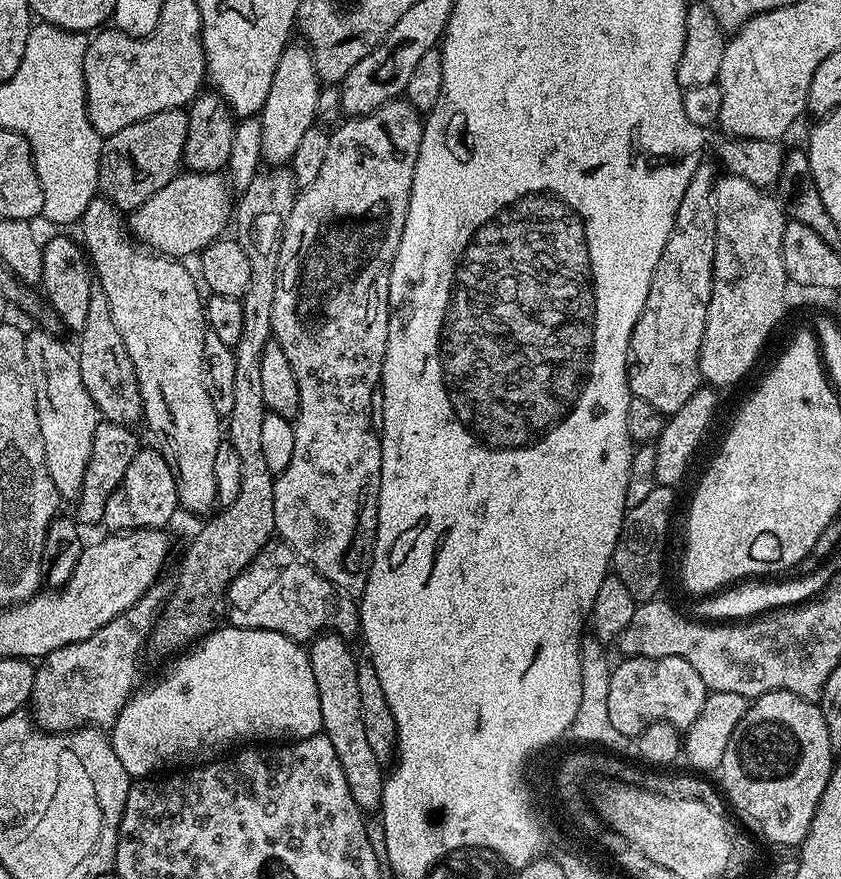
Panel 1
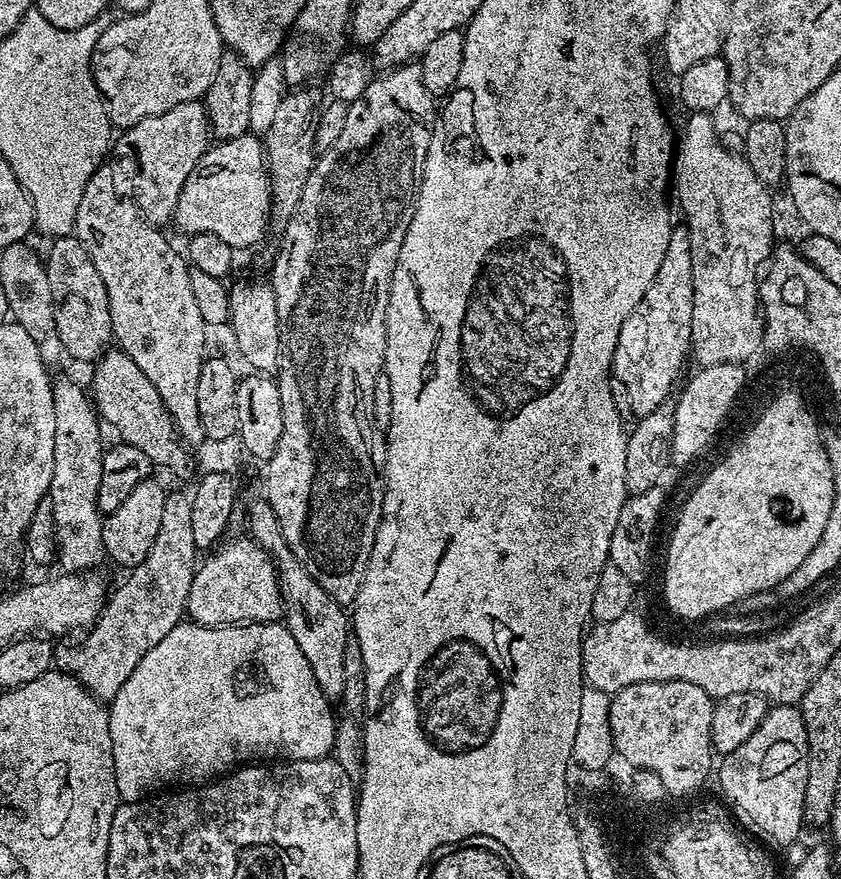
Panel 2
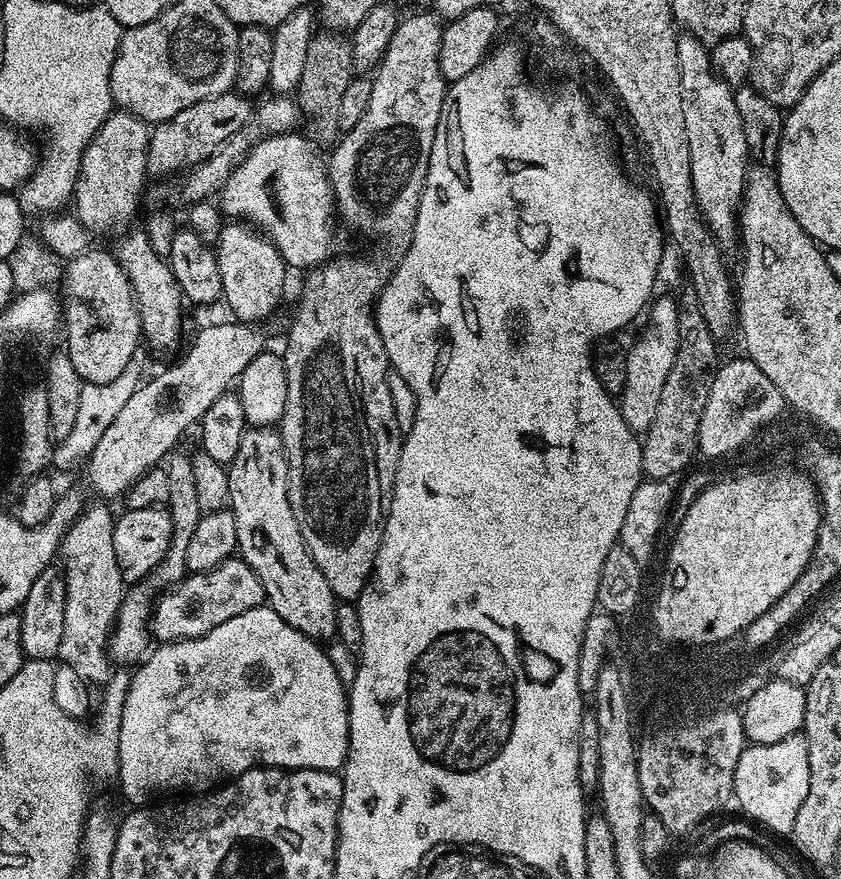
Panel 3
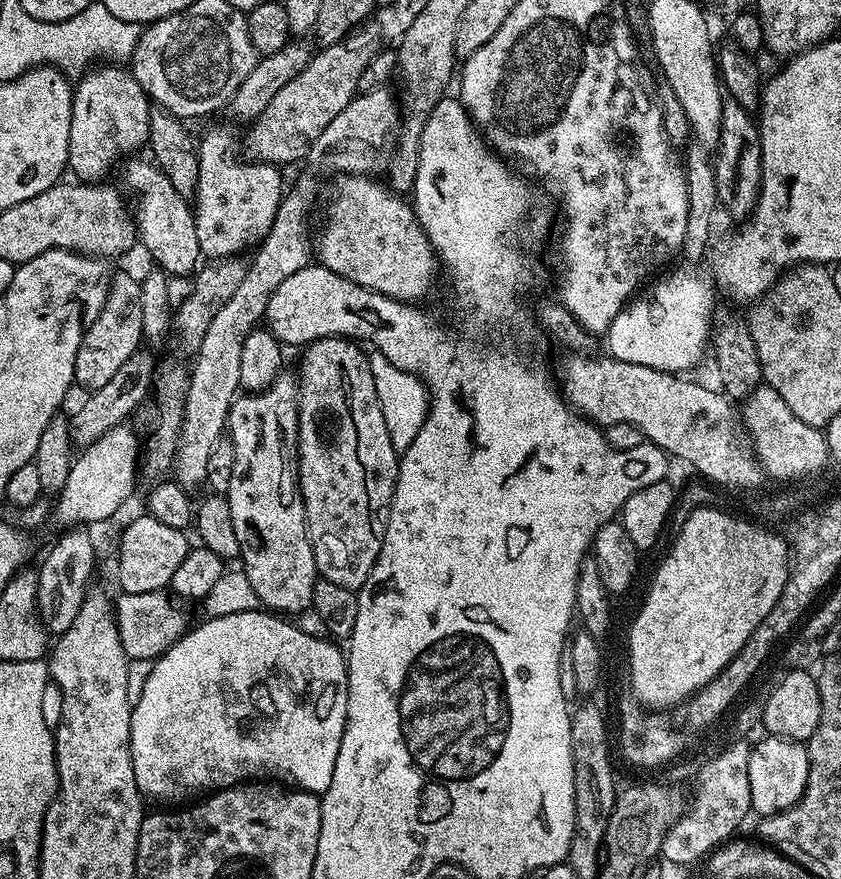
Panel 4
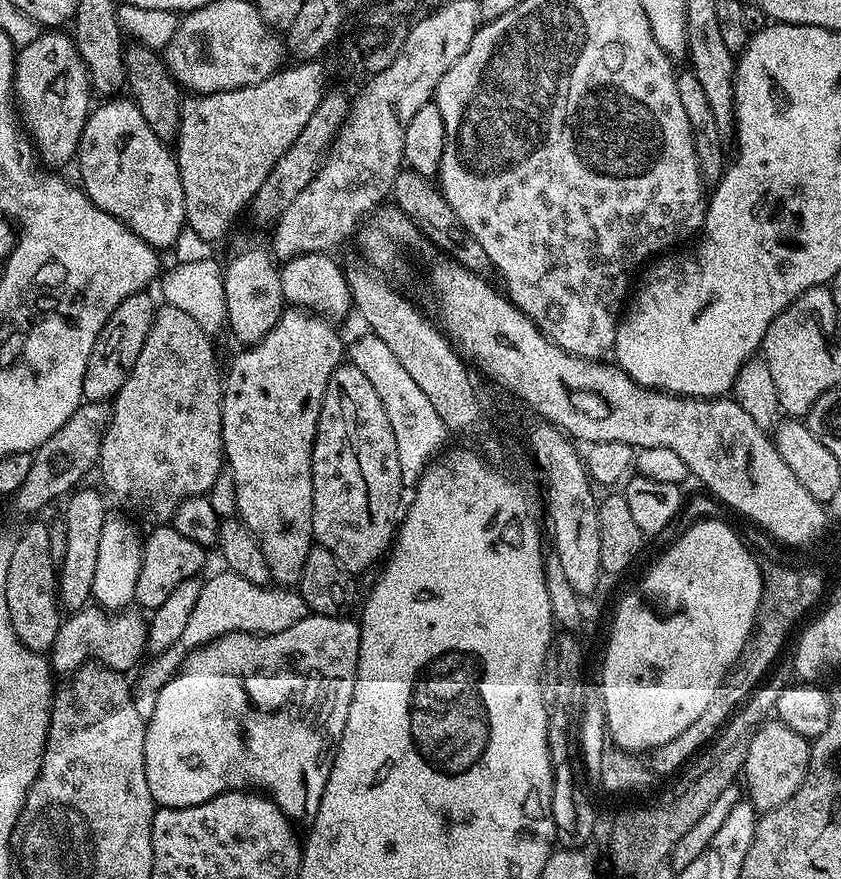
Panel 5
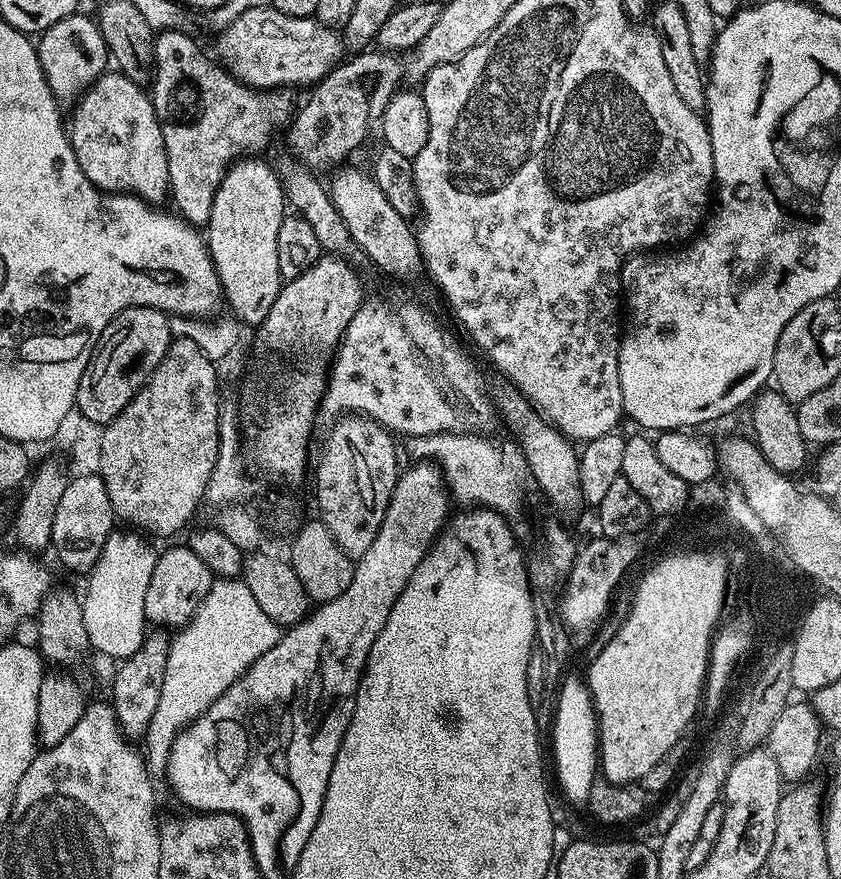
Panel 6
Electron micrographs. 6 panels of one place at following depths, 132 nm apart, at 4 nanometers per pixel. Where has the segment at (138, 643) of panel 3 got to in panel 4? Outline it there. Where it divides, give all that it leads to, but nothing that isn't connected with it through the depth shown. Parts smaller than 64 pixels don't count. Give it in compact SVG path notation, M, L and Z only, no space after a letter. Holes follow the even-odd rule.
M300 176L296 185L285 191L278 214L270 226L270 230L255 249L256 257L251 257L246 278L238 285L238 291L233 294L218 310L214 322L210 322L210 330L206 330L206 338L202 338L202 346L194 354L196 365L190 368L190 379L188 381L188 393L185 396L184 420L181 422L180 437L177 440L176 453L173 456L171 475L176 483L189 490L195 490L199 484L203 485L208 479L208 467L210 466L210 450L225 435L228 411L232 408L234 397L241 391L240 370L238 362L242 362L242 342L246 342L249 332L253 327L264 320L264 311L268 309L270 298L290 274L298 274L309 267L314 256L314 236L308 233L308 219L312 216L312 207L316 204L316 180L312 176Z

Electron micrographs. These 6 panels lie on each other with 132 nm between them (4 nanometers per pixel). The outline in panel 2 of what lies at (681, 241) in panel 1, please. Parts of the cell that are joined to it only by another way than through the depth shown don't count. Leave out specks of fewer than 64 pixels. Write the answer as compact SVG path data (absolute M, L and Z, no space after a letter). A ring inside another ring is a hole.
M676 226L673 227L670 242L666 246L666 258L662 258L662 266L658 266L654 282L650 282L650 290L646 290L642 302L638 302L630 318L622 322L618 346L612 359L615 379L621 380L631 393L633 413L637 417L650 415L652 411L665 407L669 403L668 395L677 391L685 375L684 363L690 360L693 322L692 238L687 227Z

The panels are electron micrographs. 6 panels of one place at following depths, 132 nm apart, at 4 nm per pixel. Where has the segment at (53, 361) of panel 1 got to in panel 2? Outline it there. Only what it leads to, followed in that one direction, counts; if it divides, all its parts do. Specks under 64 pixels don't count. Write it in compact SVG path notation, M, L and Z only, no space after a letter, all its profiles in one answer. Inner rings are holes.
M57 379L52 385L54 394L54 478L48 487L48 495L54 502L54 520L56 522L56 551L58 564L64 572L87 572L95 569L101 559L105 559L102 542L104 516L98 504L99 487L102 486L102 458L106 443L100 437L102 421L92 402L91 395L80 384L72 380Z

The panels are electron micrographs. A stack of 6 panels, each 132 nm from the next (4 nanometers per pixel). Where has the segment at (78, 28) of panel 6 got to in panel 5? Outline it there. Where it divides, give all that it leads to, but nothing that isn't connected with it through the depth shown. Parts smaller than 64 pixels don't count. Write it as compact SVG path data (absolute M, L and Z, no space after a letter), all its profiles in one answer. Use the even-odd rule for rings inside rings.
M64 30L41 31L40 36L34 38L34 42L30 42L25 48L17 51L14 100L22 113L23 123L27 127L28 124L32 127L33 138L31 137L31 139L45 165L64 164L71 156L73 159L79 153L80 139L90 111L88 96L90 97L88 67L84 65L84 60L76 49L75 39L69 33L67 36Z

